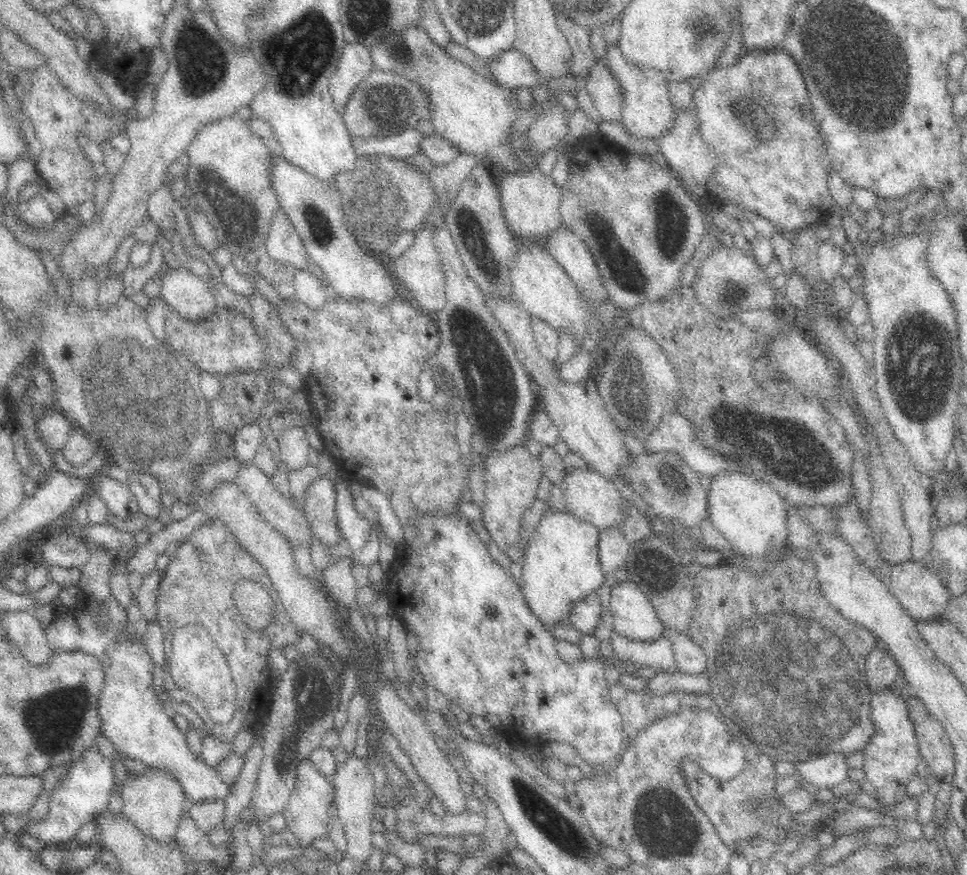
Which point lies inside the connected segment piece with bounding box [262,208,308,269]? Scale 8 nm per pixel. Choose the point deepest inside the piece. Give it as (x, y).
(283, 245)

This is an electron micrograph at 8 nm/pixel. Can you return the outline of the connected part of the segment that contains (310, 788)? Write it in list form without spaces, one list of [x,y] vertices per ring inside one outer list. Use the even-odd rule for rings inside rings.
[[[309,758],[301,761],[296,770],[296,781],[289,802],[281,812],[287,830],[294,837],[294,842],[301,848],[311,847],[328,836],[328,808],[333,798],[334,788],[331,779],[321,775]]]

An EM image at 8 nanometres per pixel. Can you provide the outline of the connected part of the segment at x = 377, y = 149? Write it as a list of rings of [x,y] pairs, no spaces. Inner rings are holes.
[[[414,128],[402,131],[397,135],[372,137],[364,141],[356,140],[352,142],[352,145],[360,159],[384,154],[402,161],[415,161],[421,152],[420,143],[424,137],[424,133]]]

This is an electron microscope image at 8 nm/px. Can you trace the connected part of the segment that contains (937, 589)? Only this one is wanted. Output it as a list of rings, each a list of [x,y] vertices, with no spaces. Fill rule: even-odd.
[[[906,561],[891,568],[885,583],[902,609],[913,619],[946,617],[946,604],[951,594],[938,582],[930,568],[926,569],[914,561]]]

